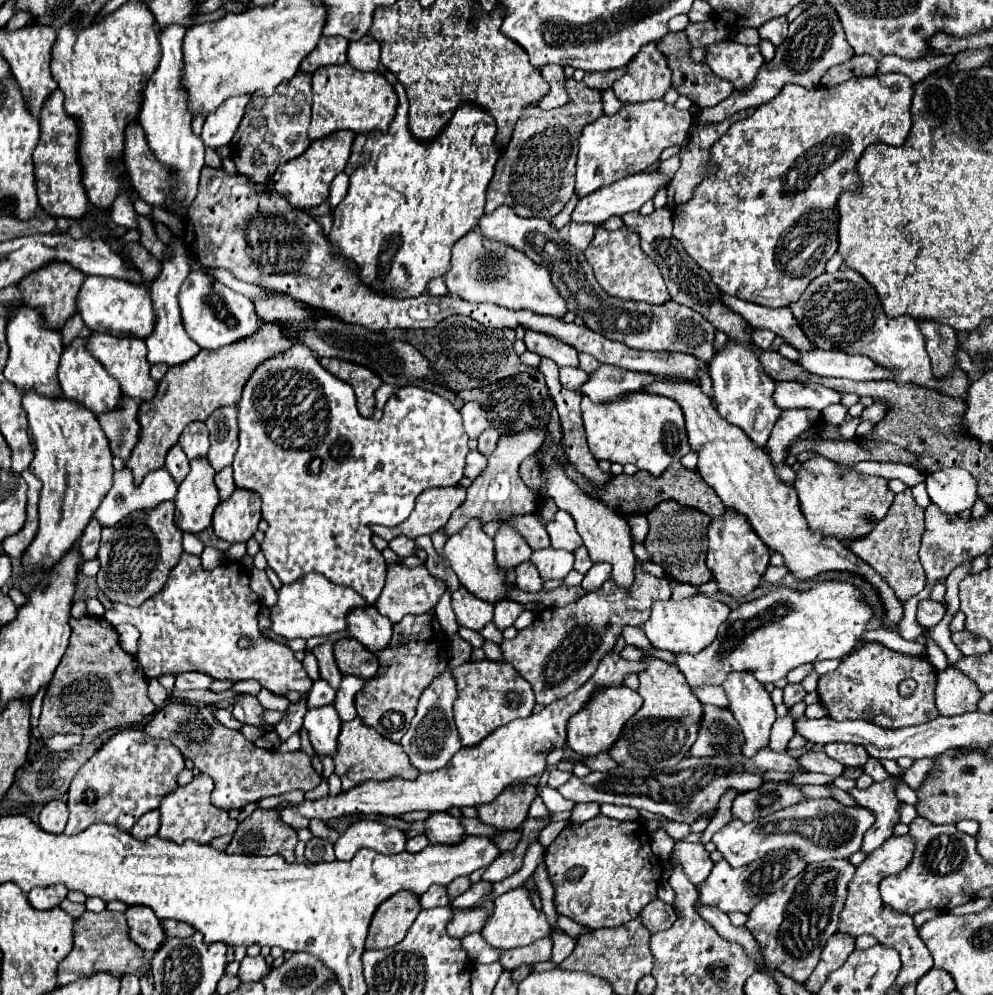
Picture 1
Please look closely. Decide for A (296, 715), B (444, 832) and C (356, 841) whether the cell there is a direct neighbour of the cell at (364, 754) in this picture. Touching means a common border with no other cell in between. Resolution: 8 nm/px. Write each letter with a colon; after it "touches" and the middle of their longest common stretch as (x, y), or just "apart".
A: apart
B: apart
C: apart

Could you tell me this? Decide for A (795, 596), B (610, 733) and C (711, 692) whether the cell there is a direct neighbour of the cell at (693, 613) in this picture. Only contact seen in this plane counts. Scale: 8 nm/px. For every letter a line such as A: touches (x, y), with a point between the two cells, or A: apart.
A: touches (708, 644)
B: apart
C: apart

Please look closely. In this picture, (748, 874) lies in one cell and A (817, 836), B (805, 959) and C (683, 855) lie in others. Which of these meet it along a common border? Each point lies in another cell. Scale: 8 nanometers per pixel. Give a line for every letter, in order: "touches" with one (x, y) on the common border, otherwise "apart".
A: touches (764, 856)
B: touches (776, 890)
C: touches (707, 875)

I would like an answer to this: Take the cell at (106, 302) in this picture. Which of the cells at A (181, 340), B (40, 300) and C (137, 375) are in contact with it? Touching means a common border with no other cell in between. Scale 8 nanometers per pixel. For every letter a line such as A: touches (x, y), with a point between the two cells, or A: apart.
A: touches (152, 311)
B: touches (77, 293)
C: touches (118, 335)

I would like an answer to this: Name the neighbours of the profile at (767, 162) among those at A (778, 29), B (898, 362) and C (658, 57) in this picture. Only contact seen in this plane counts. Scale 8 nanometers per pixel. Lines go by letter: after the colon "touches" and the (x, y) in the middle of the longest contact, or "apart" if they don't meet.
A: apart
B: touches (806, 288)
C: apart

